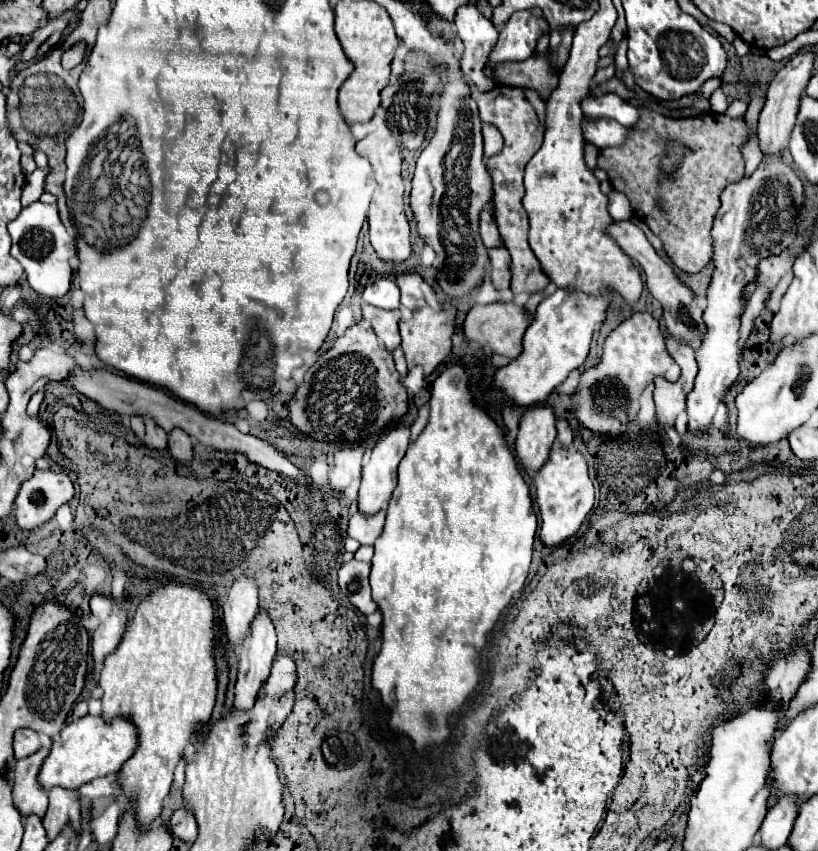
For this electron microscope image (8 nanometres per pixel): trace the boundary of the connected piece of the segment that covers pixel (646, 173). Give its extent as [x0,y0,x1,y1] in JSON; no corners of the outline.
[598,109,750,273]

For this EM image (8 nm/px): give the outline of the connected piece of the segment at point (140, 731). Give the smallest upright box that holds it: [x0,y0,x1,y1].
[90,583,214,831]

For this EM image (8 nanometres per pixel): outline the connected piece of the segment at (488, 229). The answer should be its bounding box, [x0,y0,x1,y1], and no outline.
[480,211,504,249]

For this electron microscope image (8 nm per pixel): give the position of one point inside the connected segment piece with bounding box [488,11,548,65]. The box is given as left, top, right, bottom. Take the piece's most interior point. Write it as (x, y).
(517, 40)

